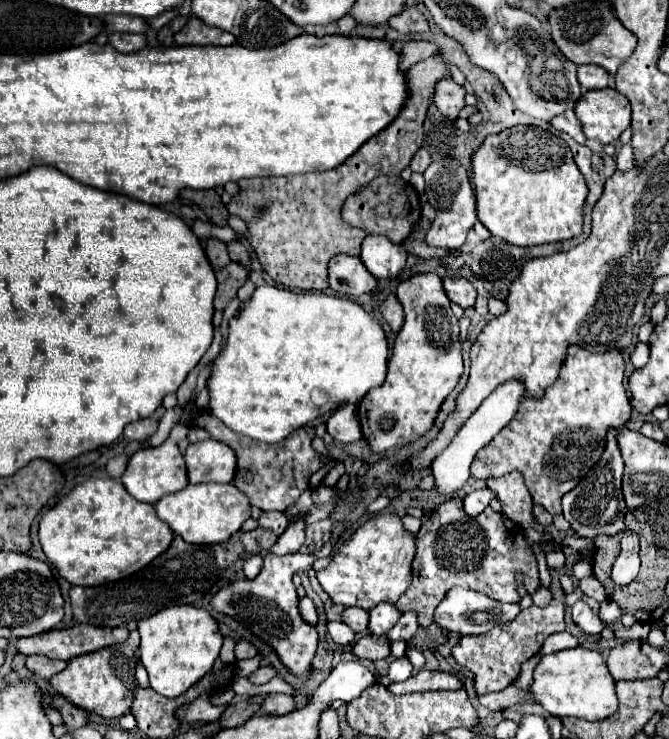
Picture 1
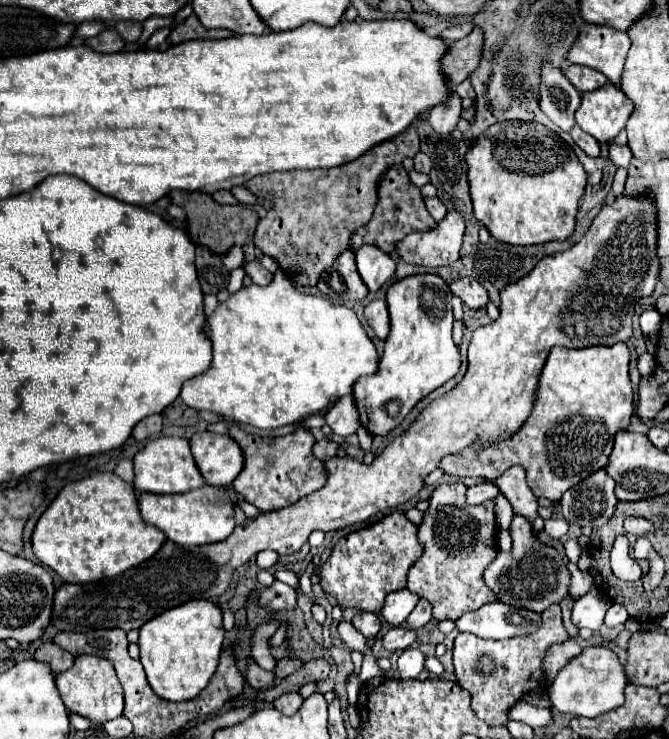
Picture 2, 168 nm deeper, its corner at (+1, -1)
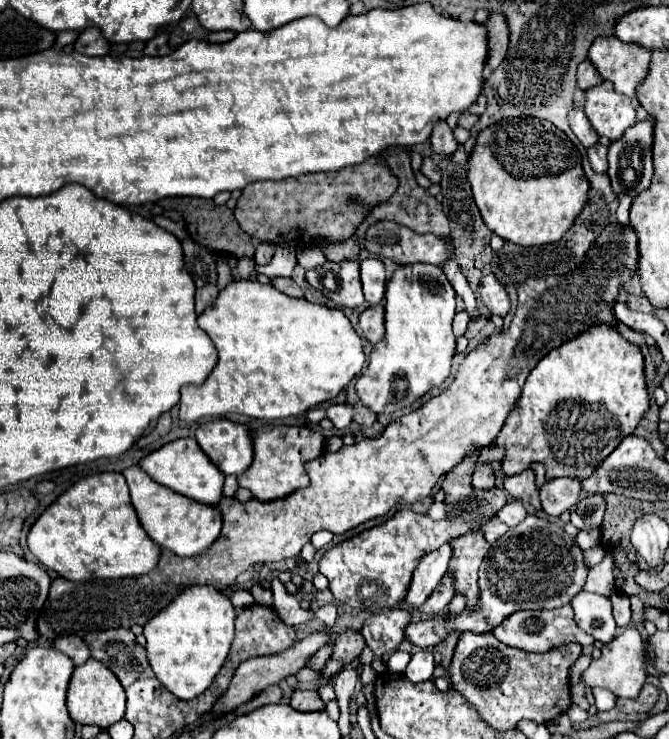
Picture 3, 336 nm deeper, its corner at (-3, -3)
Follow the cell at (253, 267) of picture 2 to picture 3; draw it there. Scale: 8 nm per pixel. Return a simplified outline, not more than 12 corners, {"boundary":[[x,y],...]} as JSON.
{"boundary":[[275,277],[273,287],[289,297],[303,297],[291,277]]}

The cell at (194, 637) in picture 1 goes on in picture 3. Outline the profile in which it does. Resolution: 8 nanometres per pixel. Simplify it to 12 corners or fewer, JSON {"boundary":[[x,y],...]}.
{"boundary":[[185,589],[145,625],[147,659],[179,699],[201,695],[235,639],[235,609]]}

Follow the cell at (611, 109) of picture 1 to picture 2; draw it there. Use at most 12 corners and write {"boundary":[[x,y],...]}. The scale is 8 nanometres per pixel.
{"boundary":[[607,83],[581,95],[577,125],[599,143],[623,131],[633,103]]}

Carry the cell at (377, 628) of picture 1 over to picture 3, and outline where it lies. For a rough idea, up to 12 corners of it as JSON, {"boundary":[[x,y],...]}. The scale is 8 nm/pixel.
{"boundary":[[451,541],[427,553],[405,597],[419,607],[445,575]]}

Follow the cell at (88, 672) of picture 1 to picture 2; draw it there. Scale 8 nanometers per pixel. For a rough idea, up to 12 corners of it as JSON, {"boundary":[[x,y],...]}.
{"boundary":[[75,657],[55,677],[67,711],[105,723],[123,715],[109,659]]}

